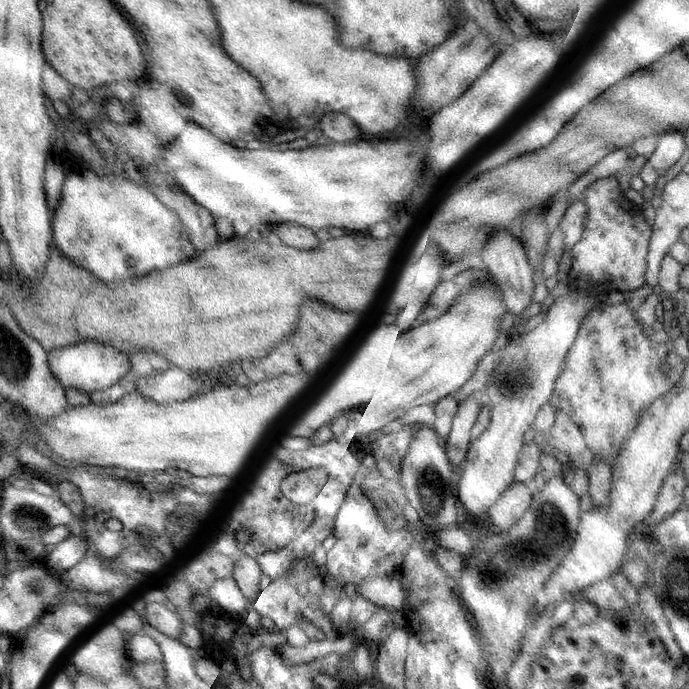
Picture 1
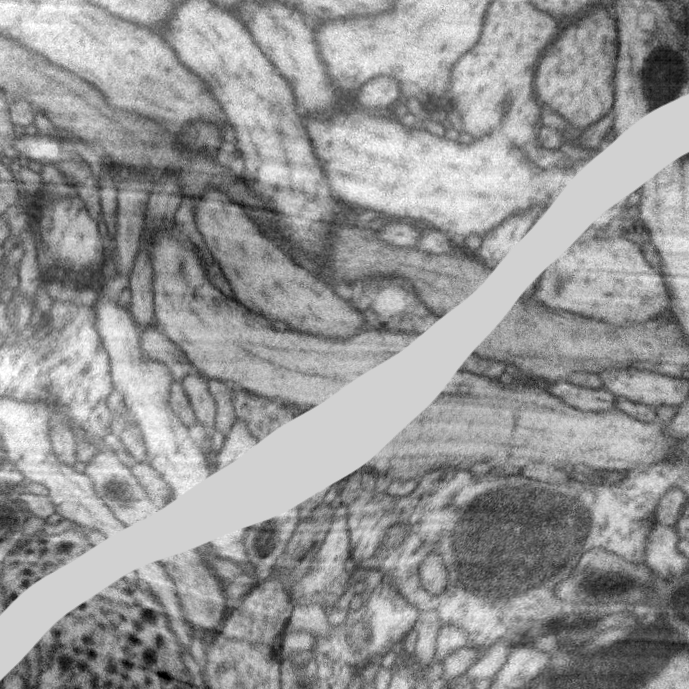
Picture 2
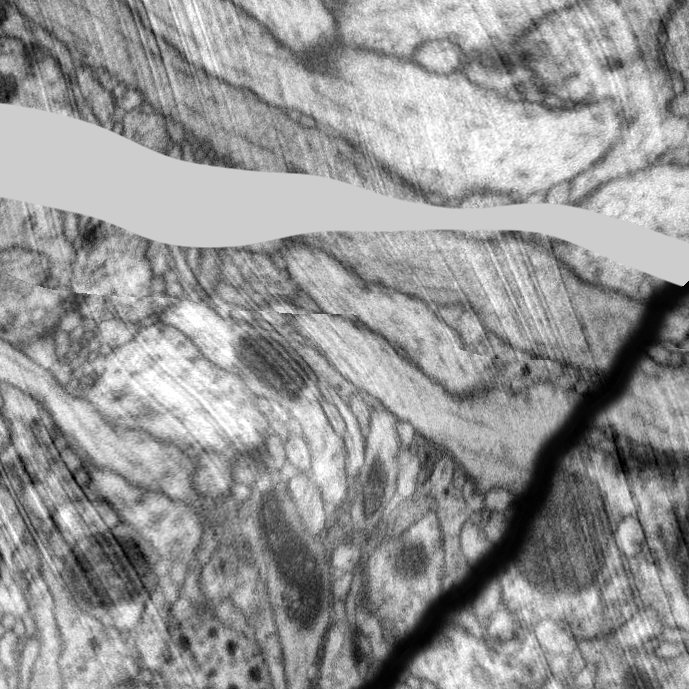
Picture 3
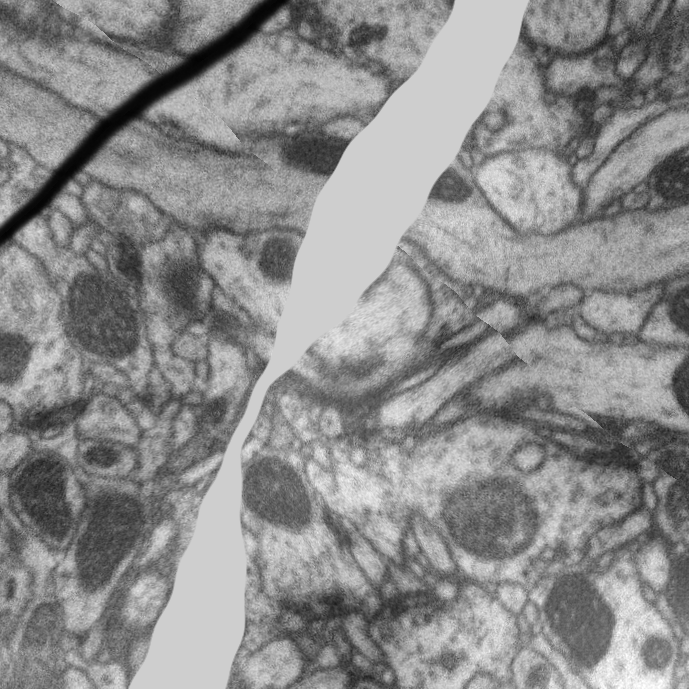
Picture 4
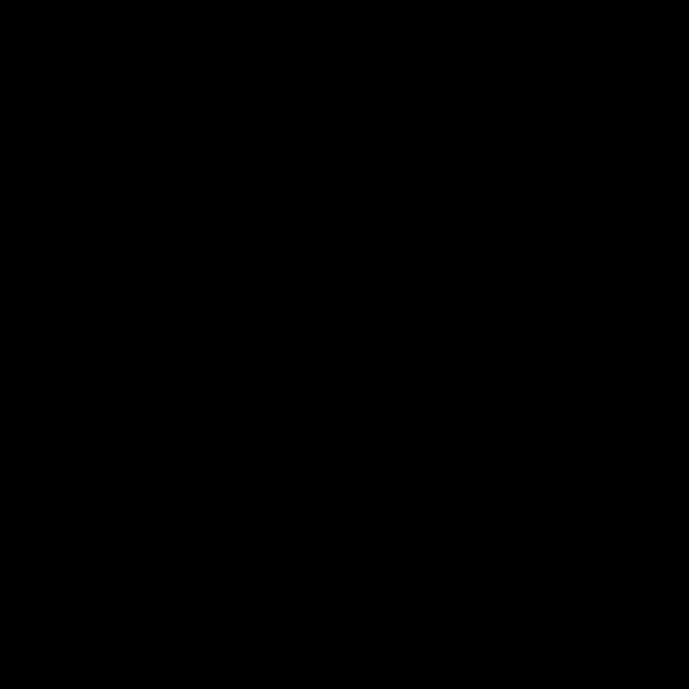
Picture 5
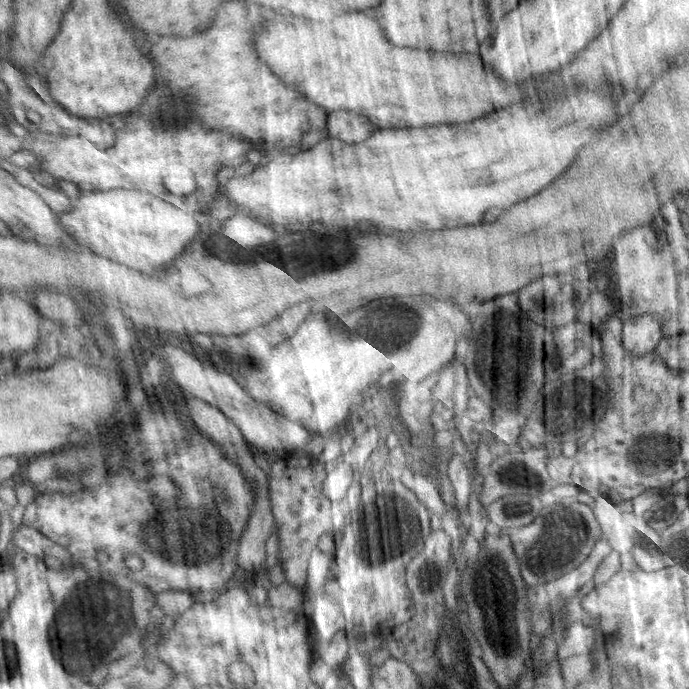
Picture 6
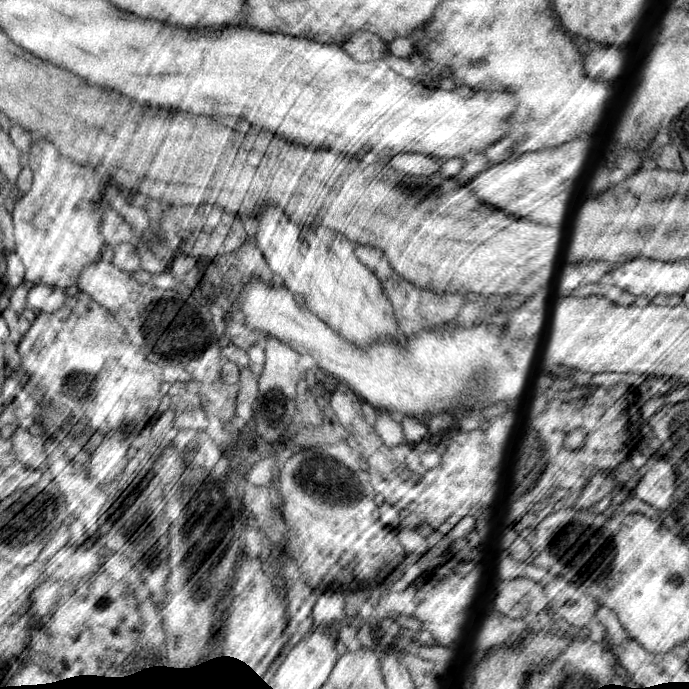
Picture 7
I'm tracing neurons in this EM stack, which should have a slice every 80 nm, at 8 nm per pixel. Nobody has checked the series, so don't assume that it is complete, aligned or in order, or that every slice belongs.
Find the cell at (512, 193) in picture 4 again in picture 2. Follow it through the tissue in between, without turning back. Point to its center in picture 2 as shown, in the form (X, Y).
(607, 280)

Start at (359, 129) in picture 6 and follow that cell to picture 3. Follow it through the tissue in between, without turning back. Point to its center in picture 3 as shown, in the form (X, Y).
(439, 57)

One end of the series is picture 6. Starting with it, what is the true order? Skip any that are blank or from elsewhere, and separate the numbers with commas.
6, 4, 7, 3, 1, 2

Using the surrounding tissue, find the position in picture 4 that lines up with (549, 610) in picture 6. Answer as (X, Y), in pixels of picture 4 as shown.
(39, 567)

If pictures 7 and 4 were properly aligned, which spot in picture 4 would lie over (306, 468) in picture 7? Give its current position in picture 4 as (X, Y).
(255, 476)

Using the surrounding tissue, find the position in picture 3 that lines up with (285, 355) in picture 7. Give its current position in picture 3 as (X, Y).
(391, 418)

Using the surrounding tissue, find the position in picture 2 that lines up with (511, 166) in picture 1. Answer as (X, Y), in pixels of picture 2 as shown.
(147, 130)

